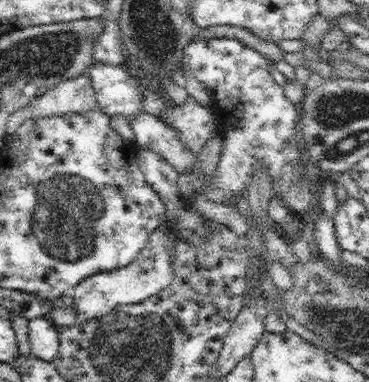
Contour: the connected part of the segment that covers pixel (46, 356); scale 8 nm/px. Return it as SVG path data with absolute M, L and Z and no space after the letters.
M49 316L35 317L28 324L28 341L31 354L44 361L52 361L59 350L60 328Z

